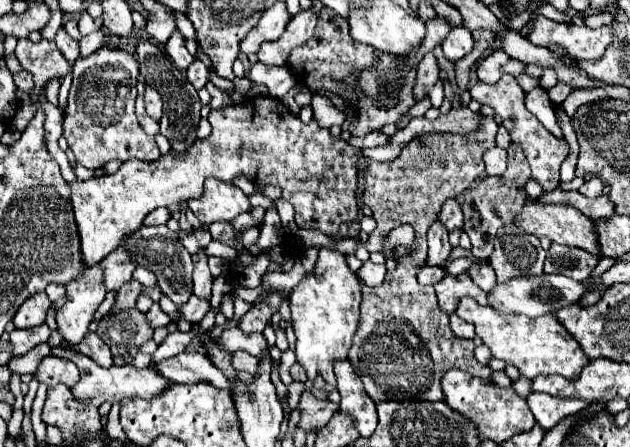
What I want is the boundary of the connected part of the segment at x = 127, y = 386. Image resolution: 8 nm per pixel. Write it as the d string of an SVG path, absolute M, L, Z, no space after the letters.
M66 346L53 347L53 355L65 359L71 359L79 371L81 371L81 379L79 383L75 383L71 387L71 393L77 401L87 403L87 405L95 405L99 407L101 403L109 401L109 403L119 403L127 397L141 397L141 399L151 399L155 395L159 395L169 381L159 377L159 373L155 373L155 367L147 367L147 369L135 369L133 365L123 365L123 367L111 367L111 369L103 369L101 365L97 365L93 359L87 359L83 353L77 353L73 349Z

